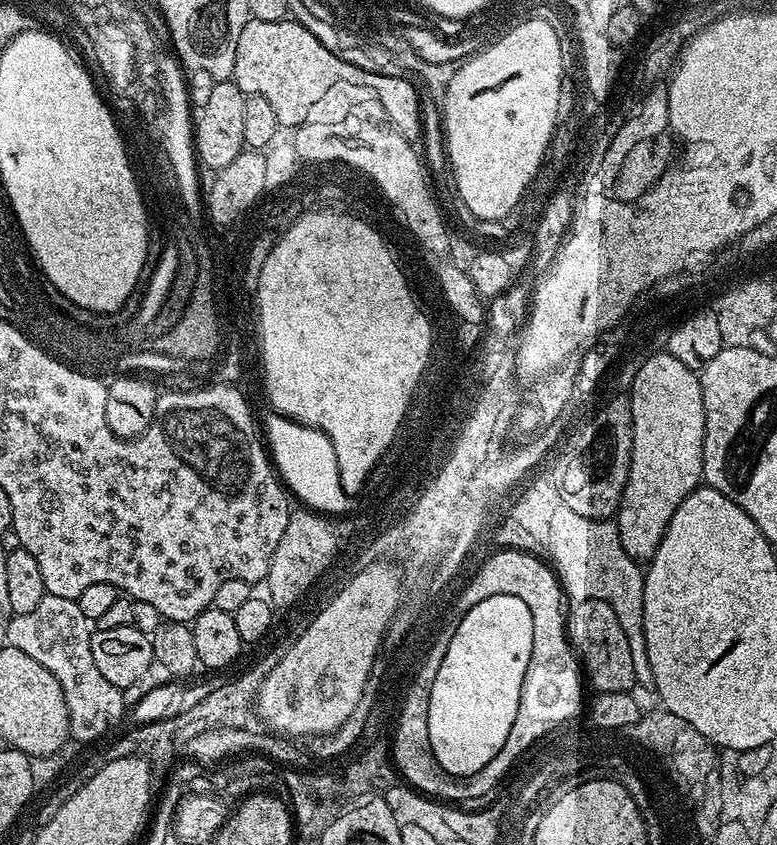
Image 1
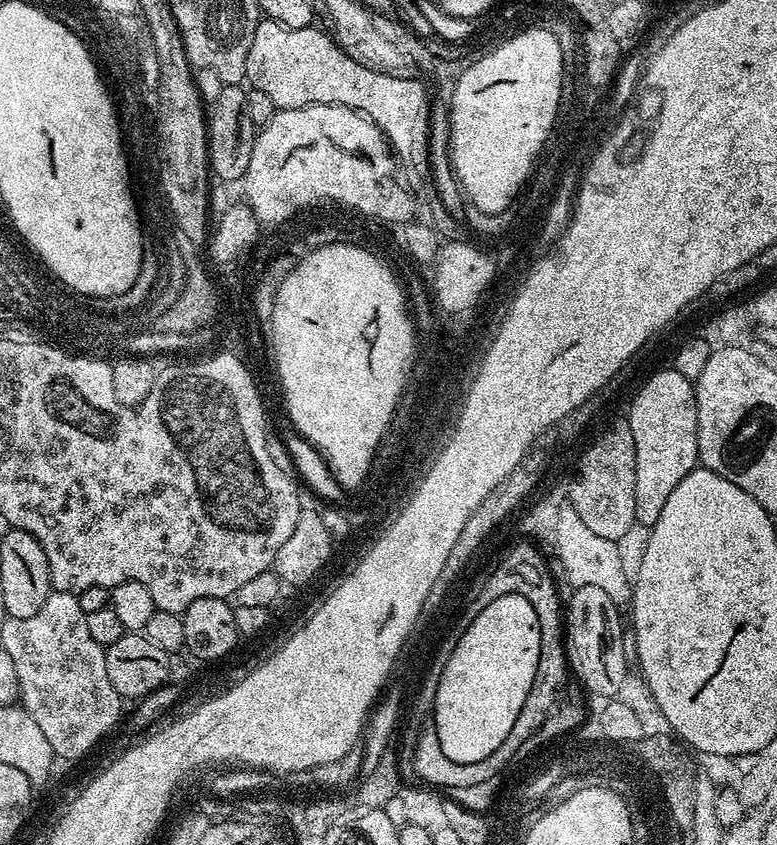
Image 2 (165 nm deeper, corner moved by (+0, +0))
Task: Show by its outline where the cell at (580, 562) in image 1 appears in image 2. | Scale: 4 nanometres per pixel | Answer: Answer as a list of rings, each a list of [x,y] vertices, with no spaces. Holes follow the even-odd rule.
[[[567,508],[561,513],[559,524],[559,545],[561,559],[559,567],[564,567],[568,580],[573,589],[582,586],[598,586],[617,606],[624,606],[631,601],[630,572],[624,569],[624,560],[620,557],[621,545],[610,538],[602,538],[593,534],[591,530],[578,518],[578,510]]]

